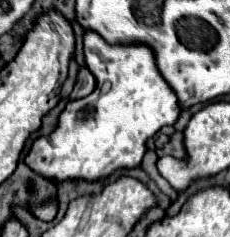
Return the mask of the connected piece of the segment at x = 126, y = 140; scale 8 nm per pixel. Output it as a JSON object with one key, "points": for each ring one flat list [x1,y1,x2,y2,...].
{"points":[[91,29,85,31,83,45,85,45,87,67,97,79,97,89,91,95,87,95,85,99,69,101,65,111,59,117,57,129,49,137,39,137,27,155,27,165,35,173,39,173,47,179,63,181,63,179,83,177,83,179,93,181,93,179,105,177,121,167,137,167,145,153,145,141,149,137,153,137,161,127,175,125,175,121,181,113,179,99,177,99,175,91,171,89,171,85,159,73,155,53,149,45,143,45,143,43,109,45,99,33,95,33]]}

